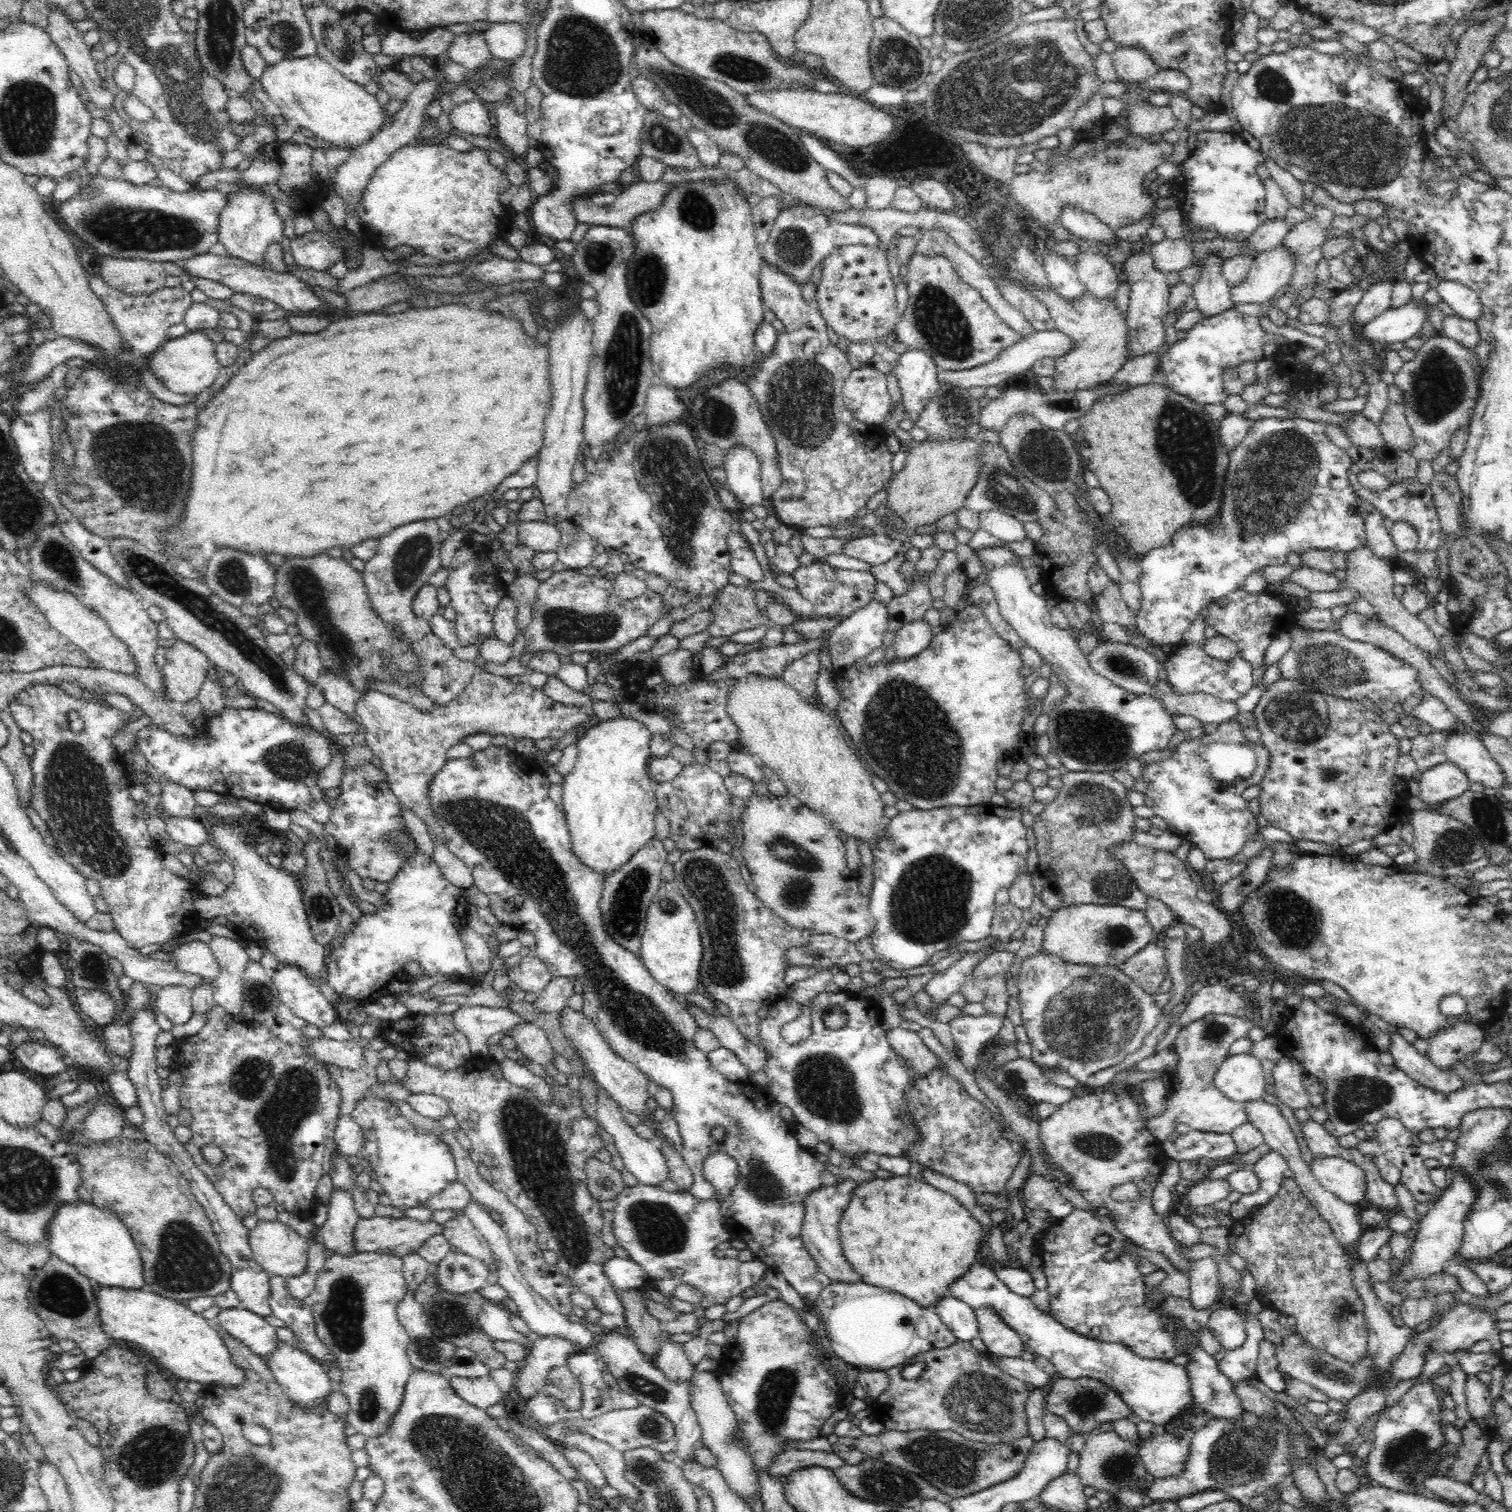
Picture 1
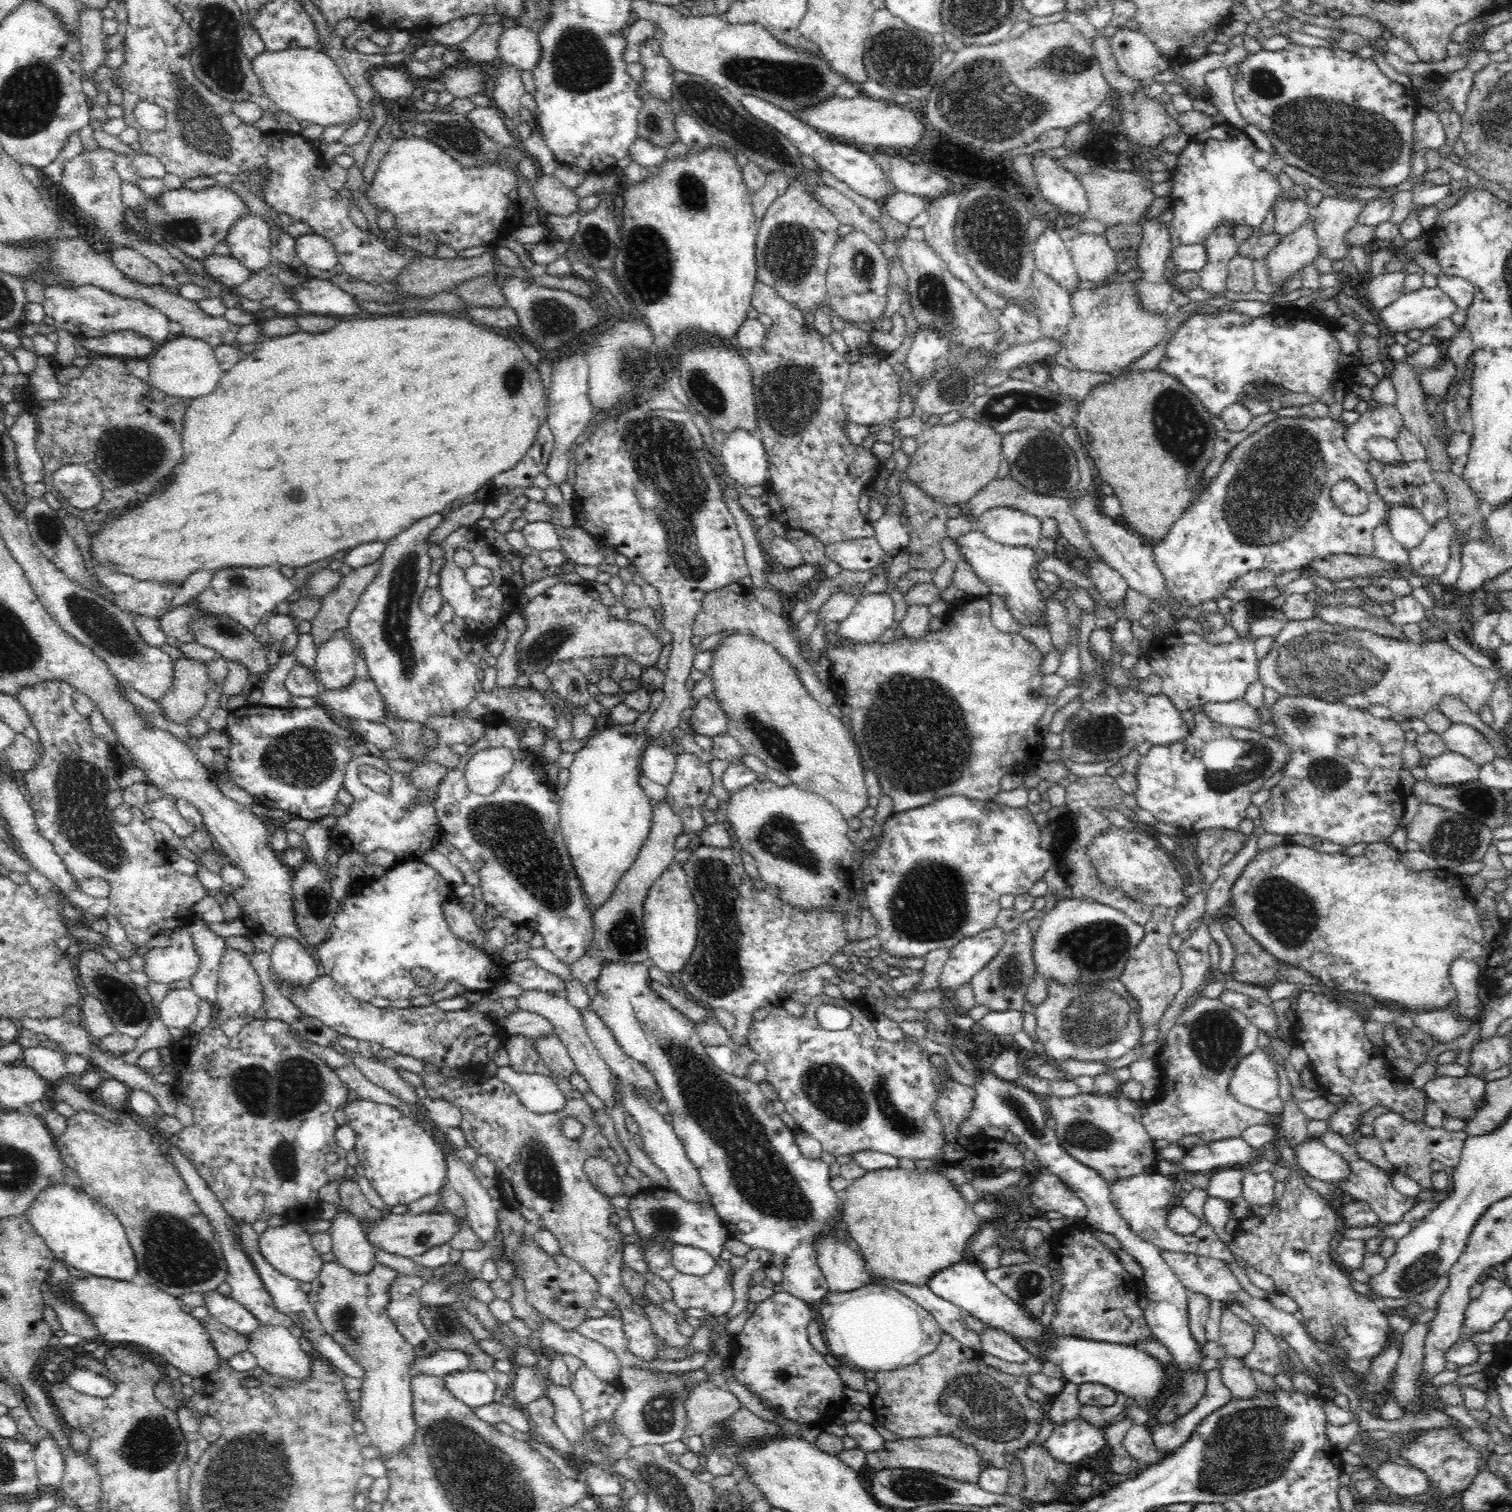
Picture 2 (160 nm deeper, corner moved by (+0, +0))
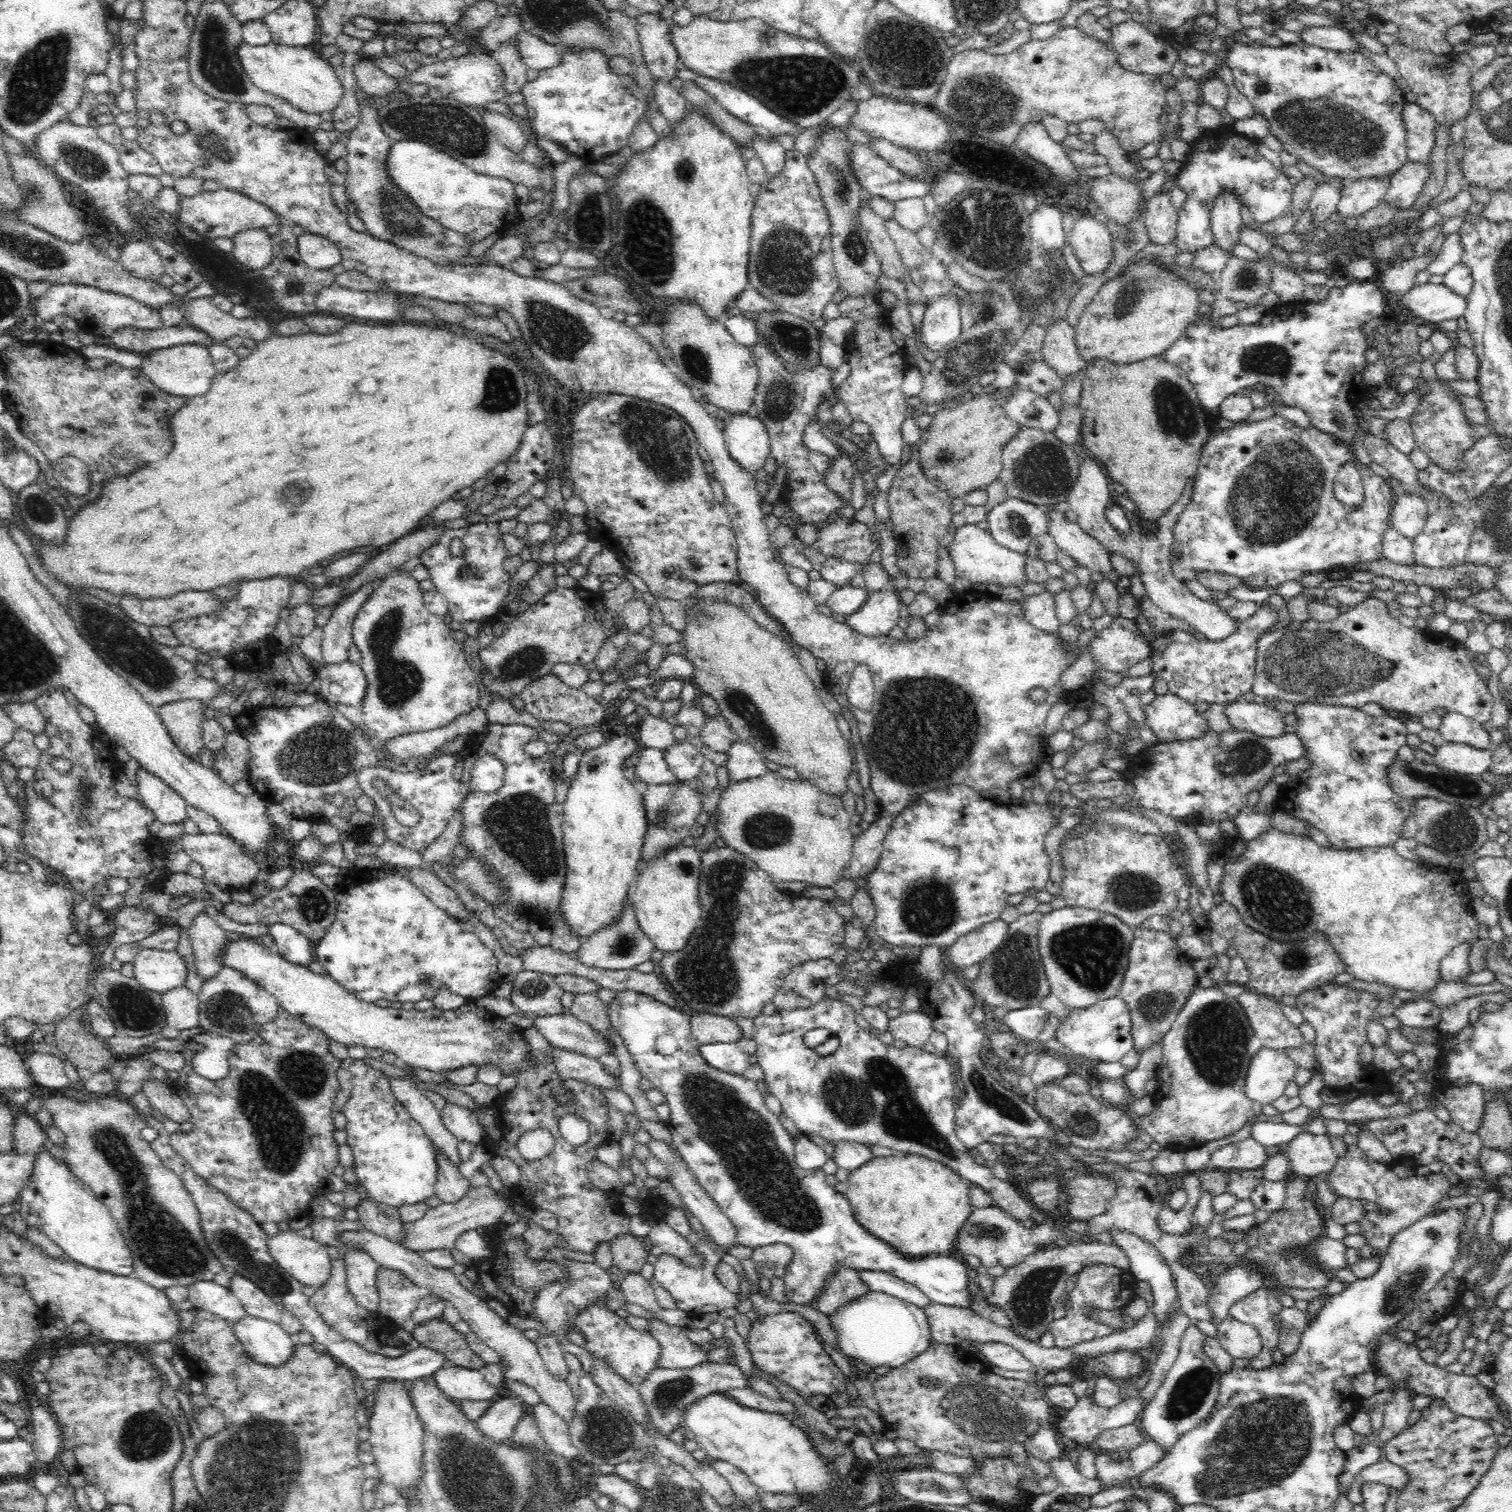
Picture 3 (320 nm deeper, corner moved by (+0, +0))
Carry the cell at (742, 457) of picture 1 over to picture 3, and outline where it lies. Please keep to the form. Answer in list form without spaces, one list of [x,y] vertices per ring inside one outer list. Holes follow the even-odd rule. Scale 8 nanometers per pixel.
[[[751,412],[726,420],[723,438],[732,458],[754,474],[770,456],[769,433],[765,424]]]

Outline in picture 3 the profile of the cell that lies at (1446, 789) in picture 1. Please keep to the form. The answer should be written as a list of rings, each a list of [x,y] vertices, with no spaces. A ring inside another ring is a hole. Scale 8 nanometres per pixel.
[[[1445,742],[1436,748],[1434,763],[1446,770],[1478,777],[1488,770],[1496,746],[1498,744],[1492,744],[1487,749],[1476,749],[1464,743]]]

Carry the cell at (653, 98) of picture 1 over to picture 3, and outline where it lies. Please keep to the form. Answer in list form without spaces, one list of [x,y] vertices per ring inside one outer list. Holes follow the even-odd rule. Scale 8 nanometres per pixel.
[[[642,13],[636,18],[639,42],[642,43],[642,56],[655,80],[670,82],[677,77],[680,67],[679,56],[672,48],[671,20],[662,18],[660,13]]]

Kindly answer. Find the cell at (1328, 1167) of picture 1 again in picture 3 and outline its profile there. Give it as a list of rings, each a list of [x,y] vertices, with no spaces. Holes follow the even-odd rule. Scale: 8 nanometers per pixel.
[[[1302,1132],[1286,1144],[1283,1150],[1288,1157],[1291,1171],[1310,1179],[1320,1173],[1330,1172],[1337,1163],[1331,1141],[1325,1135],[1315,1136],[1310,1132]]]

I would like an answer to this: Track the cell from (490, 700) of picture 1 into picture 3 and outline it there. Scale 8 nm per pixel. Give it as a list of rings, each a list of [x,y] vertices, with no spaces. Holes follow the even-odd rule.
[[[350,660],[340,664],[324,663],[312,672],[317,675],[315,691],[321,700],[332,706],[338,703],[361,707],[367,680],[358,663]]]

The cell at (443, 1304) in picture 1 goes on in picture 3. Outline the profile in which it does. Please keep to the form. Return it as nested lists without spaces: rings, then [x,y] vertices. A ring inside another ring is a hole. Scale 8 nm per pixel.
[[[432,1318],[410,1330],[414,1340],[422,1347],[444,1355],[450,1361],[450,1365],[478,1371],[486,1366],[484,1361],[468,1347],[466,1336],[460,1334],[452,1324],[442,1318]]]

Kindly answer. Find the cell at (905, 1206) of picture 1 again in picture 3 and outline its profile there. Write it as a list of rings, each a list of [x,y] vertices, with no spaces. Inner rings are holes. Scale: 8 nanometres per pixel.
[[[918,1154],[872,1157],[867,1163],[850,1171],[847,1184],[845,1195],[856,1221],[874,1236],[898,1249],[904,1257],[948,1256],[959,1230],[973,1213],[969,1197],[972,1185],[944,1163]]]

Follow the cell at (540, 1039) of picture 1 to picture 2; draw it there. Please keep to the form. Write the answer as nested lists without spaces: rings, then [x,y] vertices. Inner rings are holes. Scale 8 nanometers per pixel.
[[[556,1034],[534,1038],[534,1047],[540,1053],[542,1060],[546,1061],[548,1068],[551,1068],[556,1074],[568,1079],[574,1072],[578,1072],[566,1045]]]

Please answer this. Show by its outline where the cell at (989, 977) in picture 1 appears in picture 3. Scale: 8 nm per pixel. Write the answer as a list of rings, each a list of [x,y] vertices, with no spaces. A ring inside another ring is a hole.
[[[1037,911],[1022,914],[1018,920],[1009,925],[1004,942],[981,962],[981,969],[972,984],[971,991],[976,1001],[980,998],[984,1005],[1011,1011],[1039,1006],[1051,992],[1037,938],[1042,916]]]

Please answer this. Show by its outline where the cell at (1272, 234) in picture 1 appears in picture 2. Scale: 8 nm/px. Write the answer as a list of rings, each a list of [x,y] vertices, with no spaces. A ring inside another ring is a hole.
[[[1299,197],[1282,200],[1274,207],[1275,222],[1272,226],[1272,233],[1283,237],[1298,230],[1302,223],[1308,219],[1309,214],[1310,207],[1306,201]]]

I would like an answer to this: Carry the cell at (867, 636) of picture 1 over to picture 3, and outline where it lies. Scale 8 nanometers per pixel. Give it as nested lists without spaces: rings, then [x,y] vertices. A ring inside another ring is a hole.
[[[887,587],[869,593],[866,602],[854,614],[844,618],[844,621],[856,632],[871,637],[888,635],[899,618],[900,597],[893,588]]]

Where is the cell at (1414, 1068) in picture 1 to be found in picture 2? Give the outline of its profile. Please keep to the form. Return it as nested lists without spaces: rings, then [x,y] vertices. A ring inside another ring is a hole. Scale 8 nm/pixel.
[[[1465,1075],[1464,1077],[1435,1076],[1425,1084],[1424,1091],[1445,1114],[1460,1118],[1466,1123],[1477,1113],[1476,1106],[1480,1104],[1482,1096],[1485,1096],[1486,1083],[1487,1081],[1470,1075]]]

